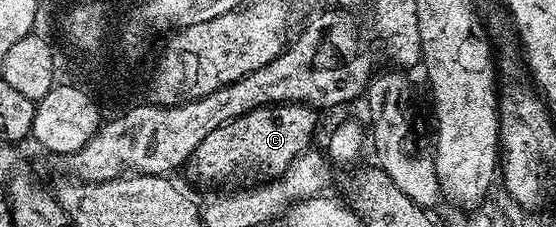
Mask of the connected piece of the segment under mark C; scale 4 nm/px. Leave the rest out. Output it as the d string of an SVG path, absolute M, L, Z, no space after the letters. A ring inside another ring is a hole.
M273 103L236 116L234 120L213 129L196 146L188 160L190 175L202 183L214 183L225 175L259 167L267 171L267 176L280 176L311 146L310 138L318 127L318 117L319 112L305 103Z

